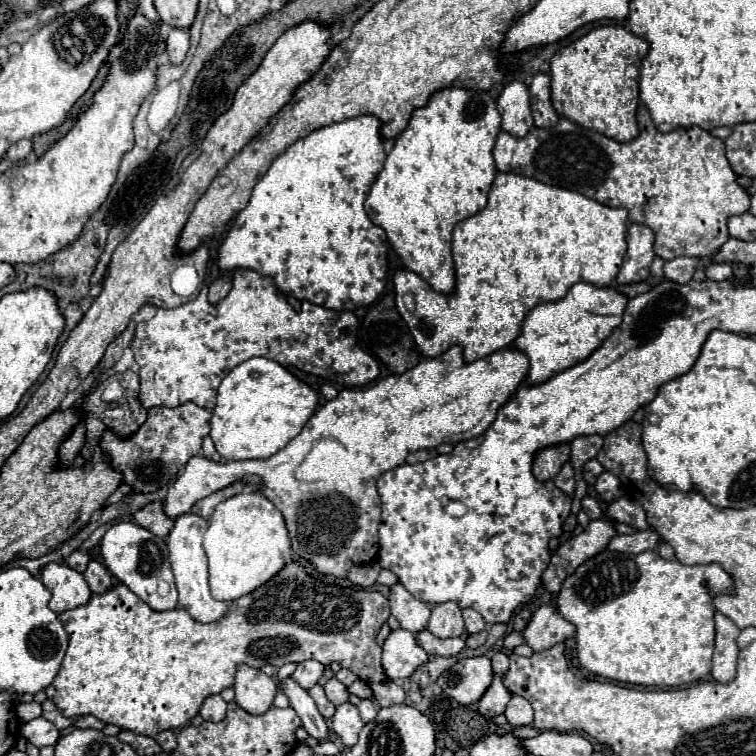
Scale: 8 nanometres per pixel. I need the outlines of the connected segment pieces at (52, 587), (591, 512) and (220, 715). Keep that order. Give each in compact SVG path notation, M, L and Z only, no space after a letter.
M49 562L41 572L41 582L53 594L49 608L57 614L85 604L91 596L89 584L83 574L69 568L67 564Z
M585 496L585 498L581 500L581 506L583 506L583 512L585 512L587 516L591 516L591 520L601 518L601 508L599 508L599 504L597 504L597 500L595 500L595 498Z
M213 694L209 698L205 698L199 714L203 720L209 720L209 722L221 722L225 718L225 710L227 710L227 702L219 696L219 694Z

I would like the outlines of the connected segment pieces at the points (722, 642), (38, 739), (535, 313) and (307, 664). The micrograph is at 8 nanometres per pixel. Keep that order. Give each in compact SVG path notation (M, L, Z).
M715 612L715 650L713 650L713 678L717 682L733 682L737 670L737 636L739 628L721 612Z
M35 718L35 720L29 720L23 728L21 728L21 734L25 740L29 740L31 744L35 744L37 748L43 748L43 746L53 746L57 740L59 740L59 730L55 728L53 722L45 720L45 718Z
M577 282L563 300L539 304L531 310L523 322L519 338L513 342L513 346L523 350L529 358L529 382L541 384L561 370L589 358L589 354L593 354L597 346L603 346L605 338L609 338L609 334L621 324L627 302L629 298L611 286L599 288L589 282Z
M305 660L301 664L297 664L297 670L293 672L293 680L301 686L301 688L311 688L319 682L323 674L323 664L315 662L315 660Z

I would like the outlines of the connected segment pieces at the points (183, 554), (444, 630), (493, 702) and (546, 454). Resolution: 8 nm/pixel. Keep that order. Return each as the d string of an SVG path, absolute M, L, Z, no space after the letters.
M181 514L179 518L175 518L175 526L171 530L171 534L167 536L167 548L169 548L169 560L171 560L171 568L175 574L175 584L177 584L177 592L179 592L179 606L183 606L197 622L215 622L217 618L221 618L227 612L227 604L213 600L211 592L209 592L209 582L207 582L207 556L205 550L201 546L203 534L207 530L207 520L201 518L199 514Z
M443 602L435 604L431 610L431 620L427 630L439 638L453 638L453 636L463 636L465 626L463 626L463 616L461 608L455 602Z
M493 674L493 682L491 682L491 686L485 690L485 694L481 696L481 700L477 702L477 708L479 708L479 712L481 712L485 718L493 718L493 716L505 712L505 706L507 706L509 700L511 700L511 694L509 694L509 690L503 686L501 676L499 676L499 674Z
M569 444L541 448L533 458L533 474L537 480L553 480L561 466L569 460Z

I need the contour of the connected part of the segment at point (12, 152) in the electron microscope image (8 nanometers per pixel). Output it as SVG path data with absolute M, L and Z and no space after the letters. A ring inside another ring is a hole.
M19 140L19 142L15 142L15 144L7 150L7 158L13 160L13 162L17 162L17 160L27 158L29 152L31 152L31 140Z

